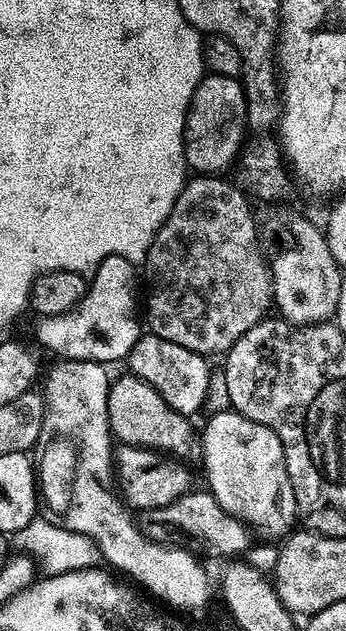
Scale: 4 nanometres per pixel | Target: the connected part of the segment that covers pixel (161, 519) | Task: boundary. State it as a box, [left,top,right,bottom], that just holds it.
[147,489,250,560]

